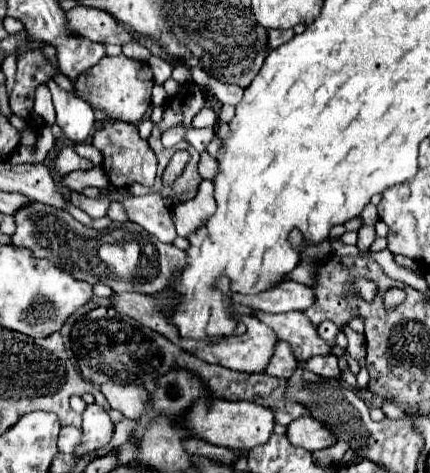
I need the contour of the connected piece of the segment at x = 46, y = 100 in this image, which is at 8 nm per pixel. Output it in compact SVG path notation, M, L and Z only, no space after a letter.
M39 85L35 91L35 111L45 119L47 125L55 123L55 109L51 103L51 93L47 85Z

